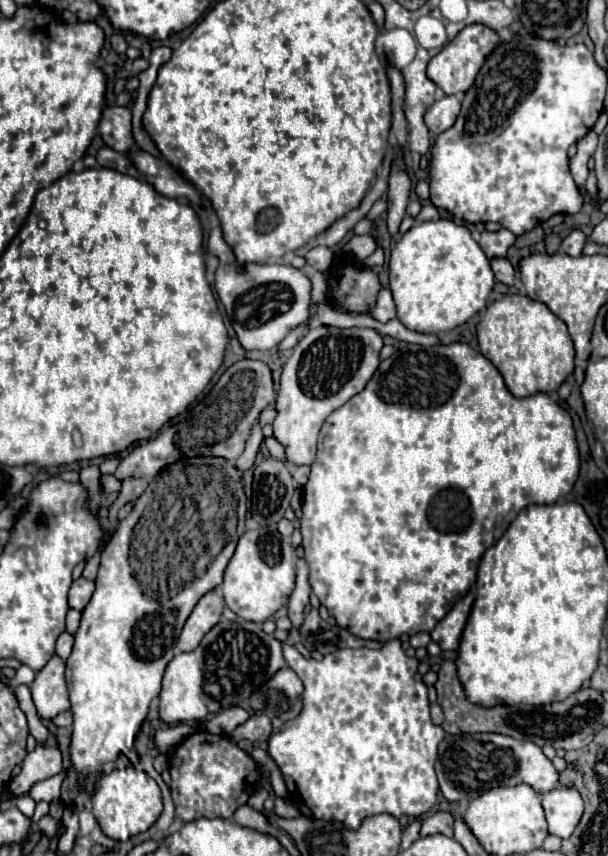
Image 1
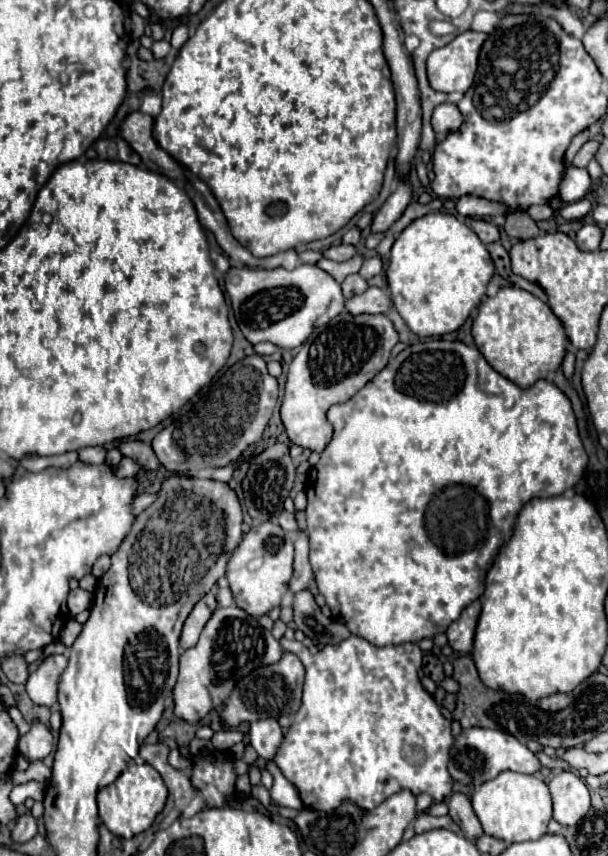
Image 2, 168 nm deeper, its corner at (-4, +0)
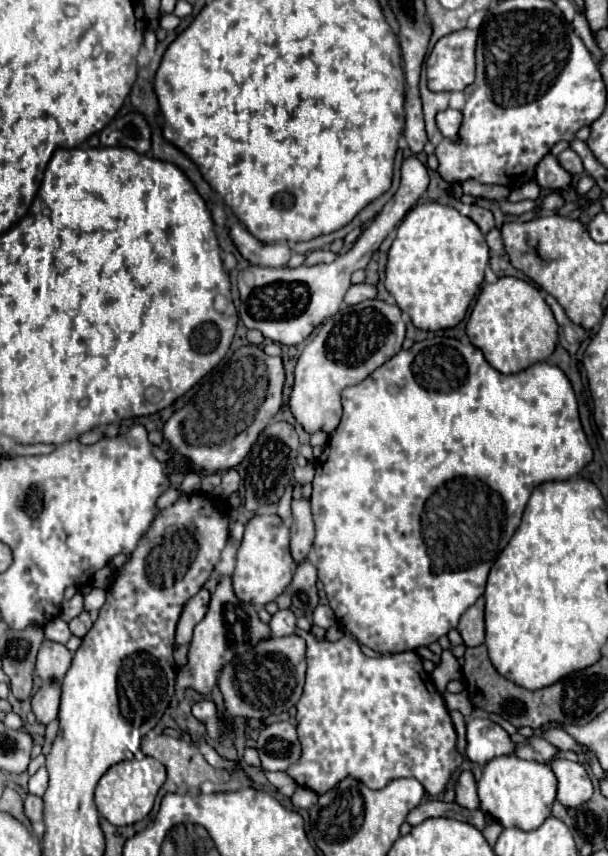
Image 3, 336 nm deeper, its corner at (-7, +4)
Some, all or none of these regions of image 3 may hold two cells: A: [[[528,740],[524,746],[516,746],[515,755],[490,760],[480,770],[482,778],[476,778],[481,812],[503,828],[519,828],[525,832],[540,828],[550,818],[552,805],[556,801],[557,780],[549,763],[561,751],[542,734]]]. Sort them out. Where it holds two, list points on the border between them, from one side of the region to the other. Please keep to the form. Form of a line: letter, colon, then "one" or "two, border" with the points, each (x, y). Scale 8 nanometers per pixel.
A: two, border (515, 755), (532, 760), (548, 764)

